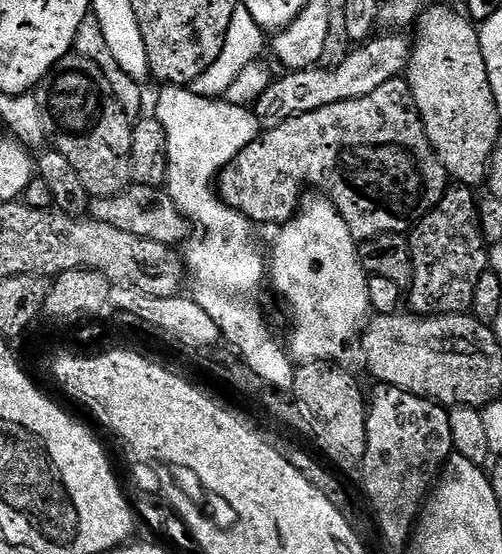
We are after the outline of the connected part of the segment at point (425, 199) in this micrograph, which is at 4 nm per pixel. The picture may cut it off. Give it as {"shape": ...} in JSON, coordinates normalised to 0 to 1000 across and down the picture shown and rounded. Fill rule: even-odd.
{"shape":[[[805,143],[761,150],[753,164],[737,164],[737,171],[721,171],[721,179],[657,186],[657,193],[633,193],[633,200],[580,211],[570,222],[520,242],[434,321],[438,361],[512,408],[556,410],[590,390],[606,334],[624,334],[629,339],[624,343],[649,345],[653,361],[681,388],[711,437],[735,435],[763,421],[811,422],[878,363],[896,332],[892,310],[845,240],[837,202],[821,184],[821,166]]]}

